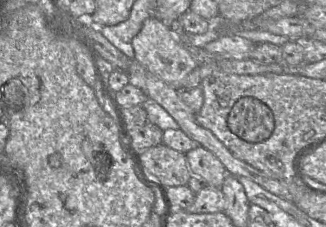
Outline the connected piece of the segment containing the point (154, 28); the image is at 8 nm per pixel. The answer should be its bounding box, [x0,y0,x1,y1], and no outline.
[132,16,198,89]

